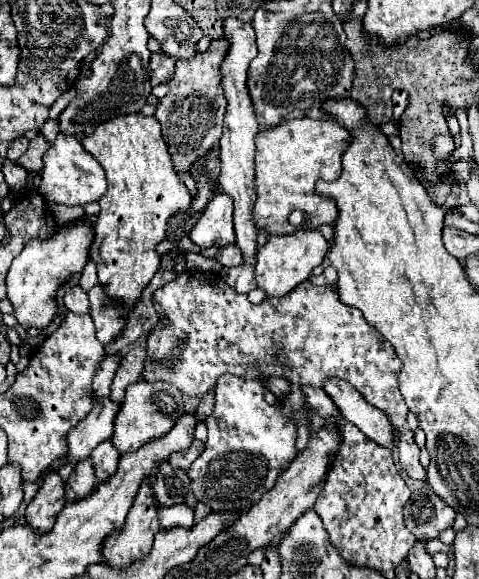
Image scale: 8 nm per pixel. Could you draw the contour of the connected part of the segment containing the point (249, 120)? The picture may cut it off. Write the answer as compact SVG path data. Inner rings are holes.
M227 18L225 20L225 38L229 38L231 48L225 56L223 62L223 88L225 96L229 100L227 106L227 116L225 116L225 126L223 126L223 136L221 136L221 176L219 176L219 186L225 194L229 194L235 200L235 234L237 240L235 244L239 246L243 254L243 262L235 268L225 270L225 282L243 294L249 294L251 290L257 288L255 282L255 260L257 260L257 228L253 222L253 204L257 200L257 190L255 190L255 134L259 132L257 128L257 118L253 116L253 106L249 104L249 92L245 88L245 72L249 68L249 60L257 56L257 46L255 46L255 32L251 24L245 24L237 18Z

